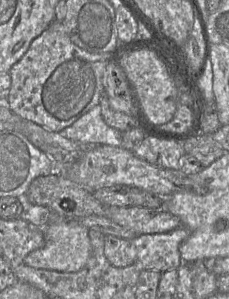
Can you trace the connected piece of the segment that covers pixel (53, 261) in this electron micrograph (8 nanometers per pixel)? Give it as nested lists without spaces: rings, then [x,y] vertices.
[[[74,220],[67,222],[49,222],[44,227],[45,244],[42,248],[30,252],[24,259],[26,265],[36,269],[59,272],[78,272],[88,262],[92,246],[89,229]]]

